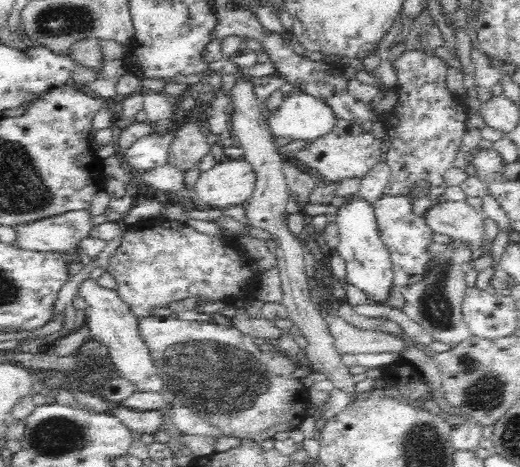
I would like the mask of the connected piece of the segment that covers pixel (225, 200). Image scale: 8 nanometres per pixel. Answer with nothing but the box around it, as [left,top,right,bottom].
[194,157,255,208]

